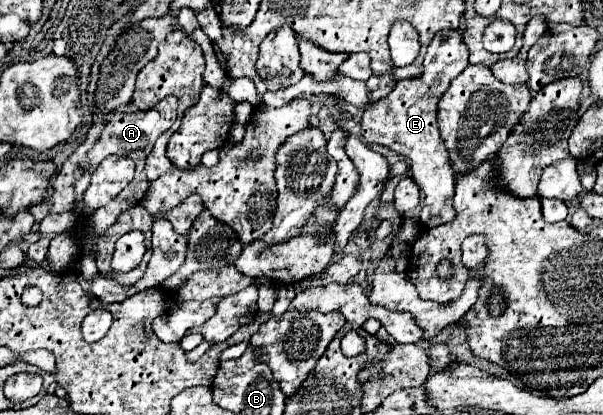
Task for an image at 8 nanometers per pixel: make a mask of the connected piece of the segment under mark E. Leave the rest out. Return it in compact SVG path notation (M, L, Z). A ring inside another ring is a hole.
M442 30L438 32L424 56L424 74L420 78L400 80L394 90L370 104L362 116L362 136L366 142L382 144L402 156L410 158L410 172L414 182L424 192L424 204L420 210L419 220L427 228L454 220L454 172L448 162L446 146L442 144L438 122L436 122L436 106L440 96L448 90L452 78L456 78L462 68L468 66L468 50L462 42L458 30Z

